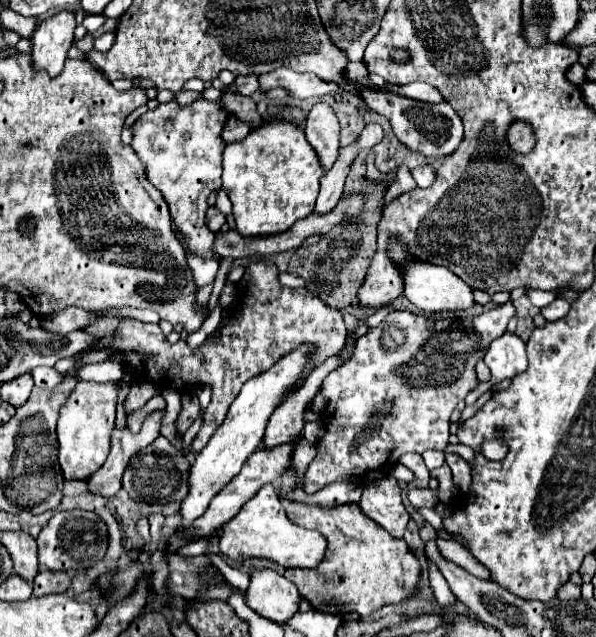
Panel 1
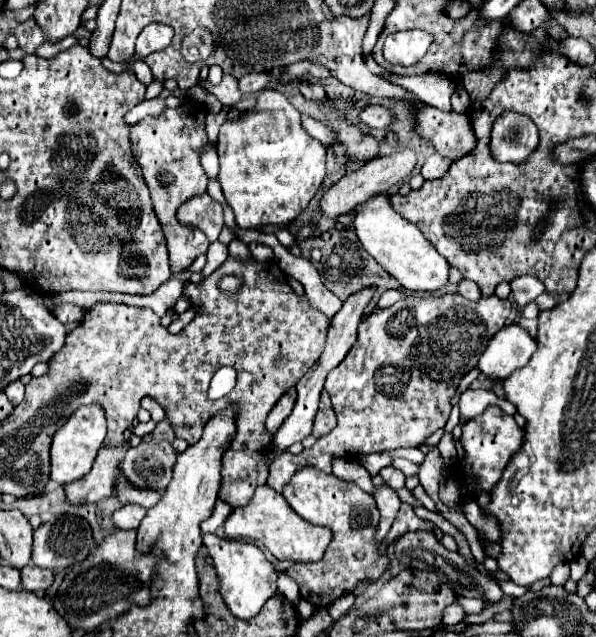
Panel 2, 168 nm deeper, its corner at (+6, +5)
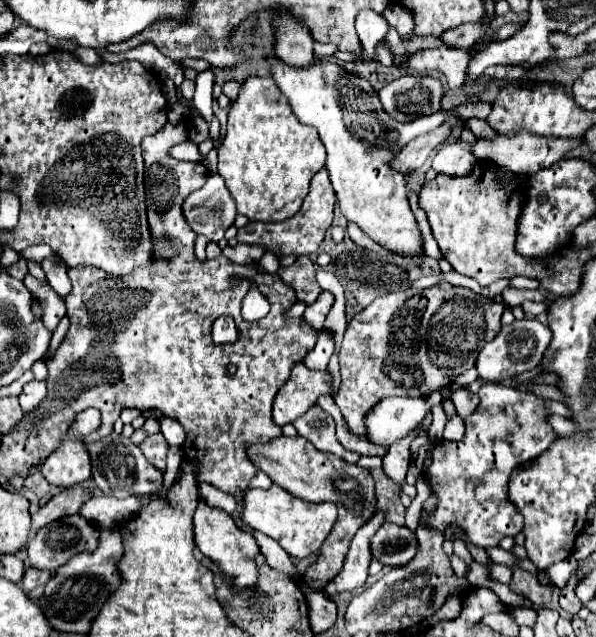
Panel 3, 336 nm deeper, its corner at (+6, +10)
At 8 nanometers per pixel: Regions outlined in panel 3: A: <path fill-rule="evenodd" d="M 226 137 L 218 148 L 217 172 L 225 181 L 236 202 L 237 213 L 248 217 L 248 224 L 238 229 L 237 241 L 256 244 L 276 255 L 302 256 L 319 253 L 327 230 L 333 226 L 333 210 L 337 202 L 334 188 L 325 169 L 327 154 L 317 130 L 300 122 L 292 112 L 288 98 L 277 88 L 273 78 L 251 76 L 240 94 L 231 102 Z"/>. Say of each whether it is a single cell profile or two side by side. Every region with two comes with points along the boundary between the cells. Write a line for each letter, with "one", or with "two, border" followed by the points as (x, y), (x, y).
A: two, border (324, 168), (311, 179), (308, 191), (293, 215), (279, 221), (250, 222)

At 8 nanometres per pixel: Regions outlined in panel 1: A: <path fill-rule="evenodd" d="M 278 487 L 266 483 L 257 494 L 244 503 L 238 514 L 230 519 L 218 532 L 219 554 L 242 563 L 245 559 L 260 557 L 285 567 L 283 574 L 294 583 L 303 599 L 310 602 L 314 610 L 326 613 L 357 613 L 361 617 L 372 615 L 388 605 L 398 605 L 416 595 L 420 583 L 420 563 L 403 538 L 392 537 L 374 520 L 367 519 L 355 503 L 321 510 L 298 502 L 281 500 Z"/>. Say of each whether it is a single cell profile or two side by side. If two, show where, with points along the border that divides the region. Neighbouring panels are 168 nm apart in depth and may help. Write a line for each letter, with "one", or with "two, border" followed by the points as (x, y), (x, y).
A: two, border (286, 505), (286, 515), (292, 522), (317, 531), (326, 543), (317, 565), (286, 569)

